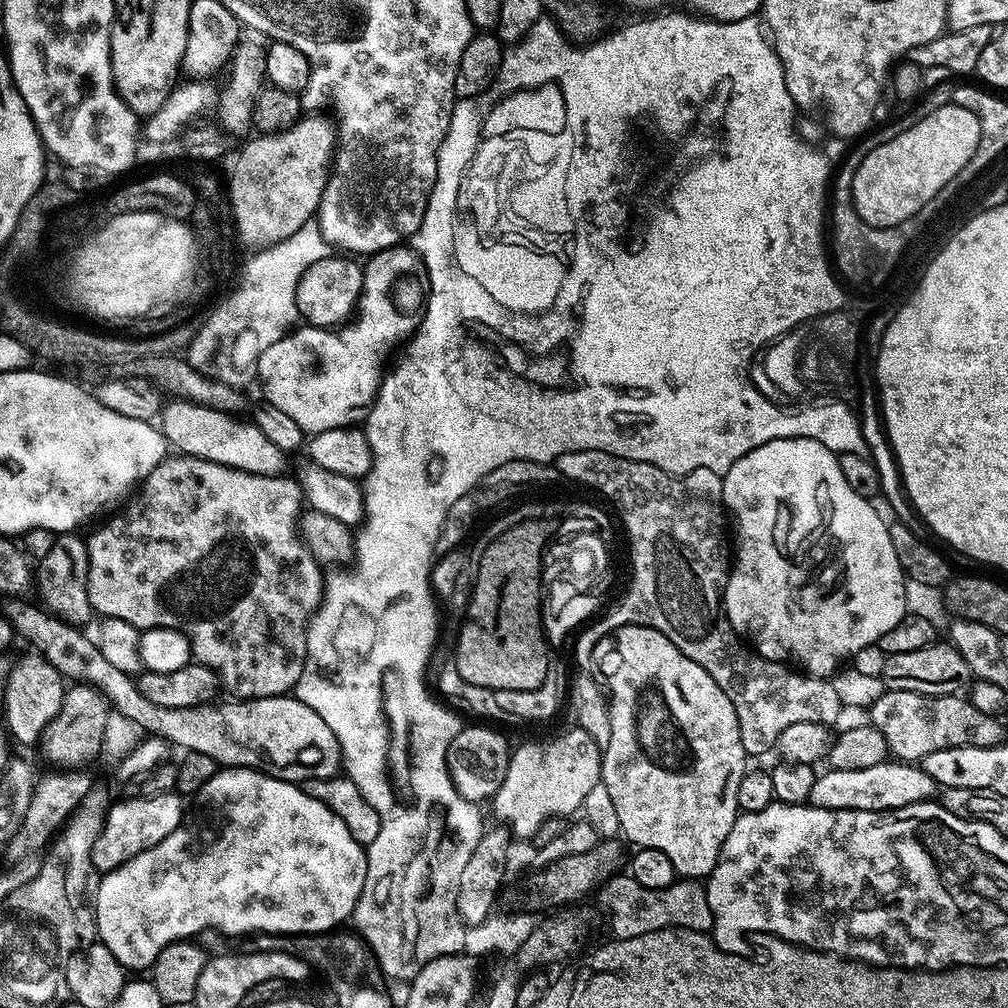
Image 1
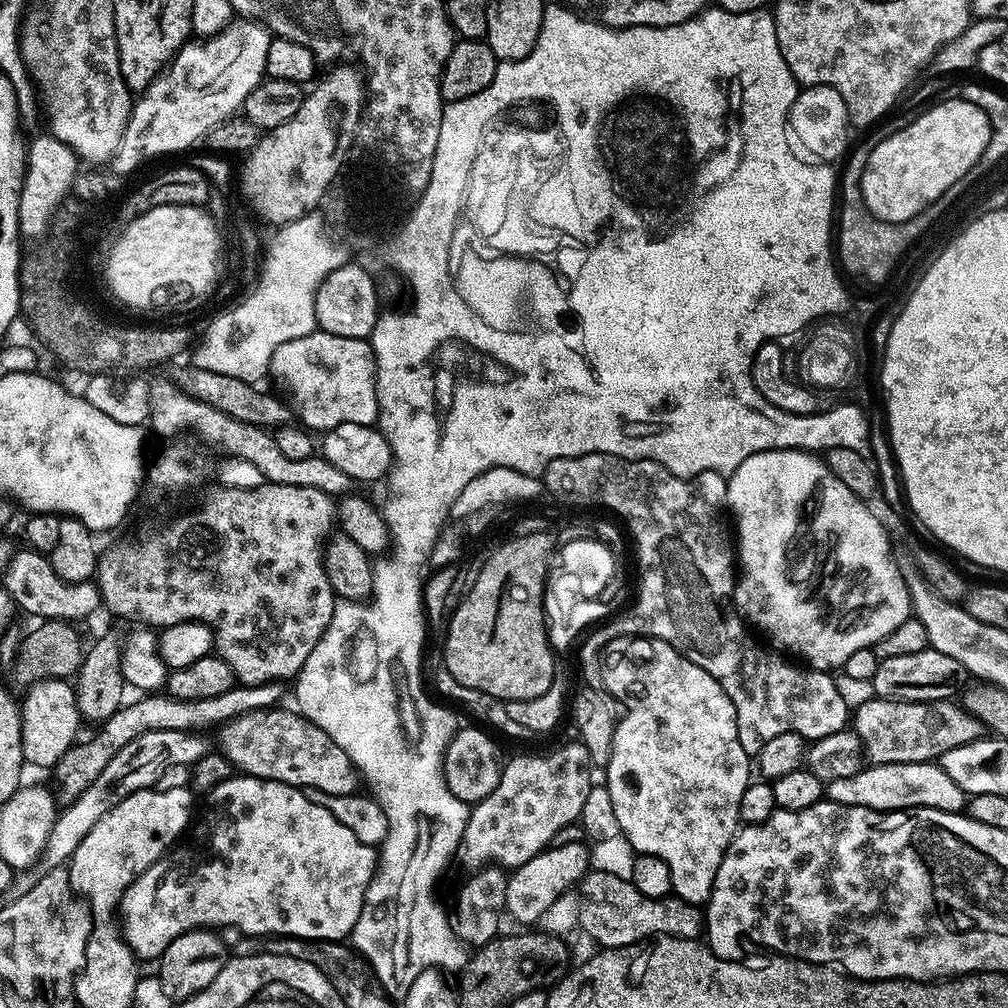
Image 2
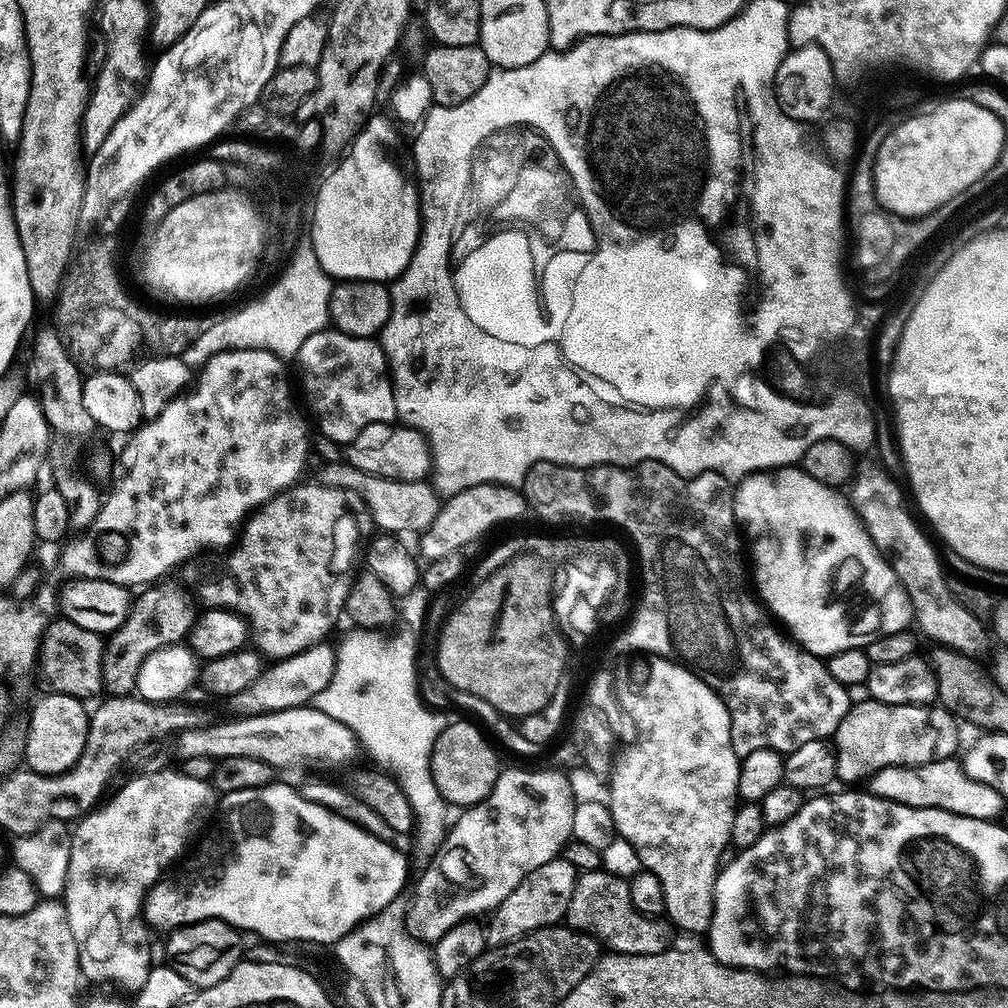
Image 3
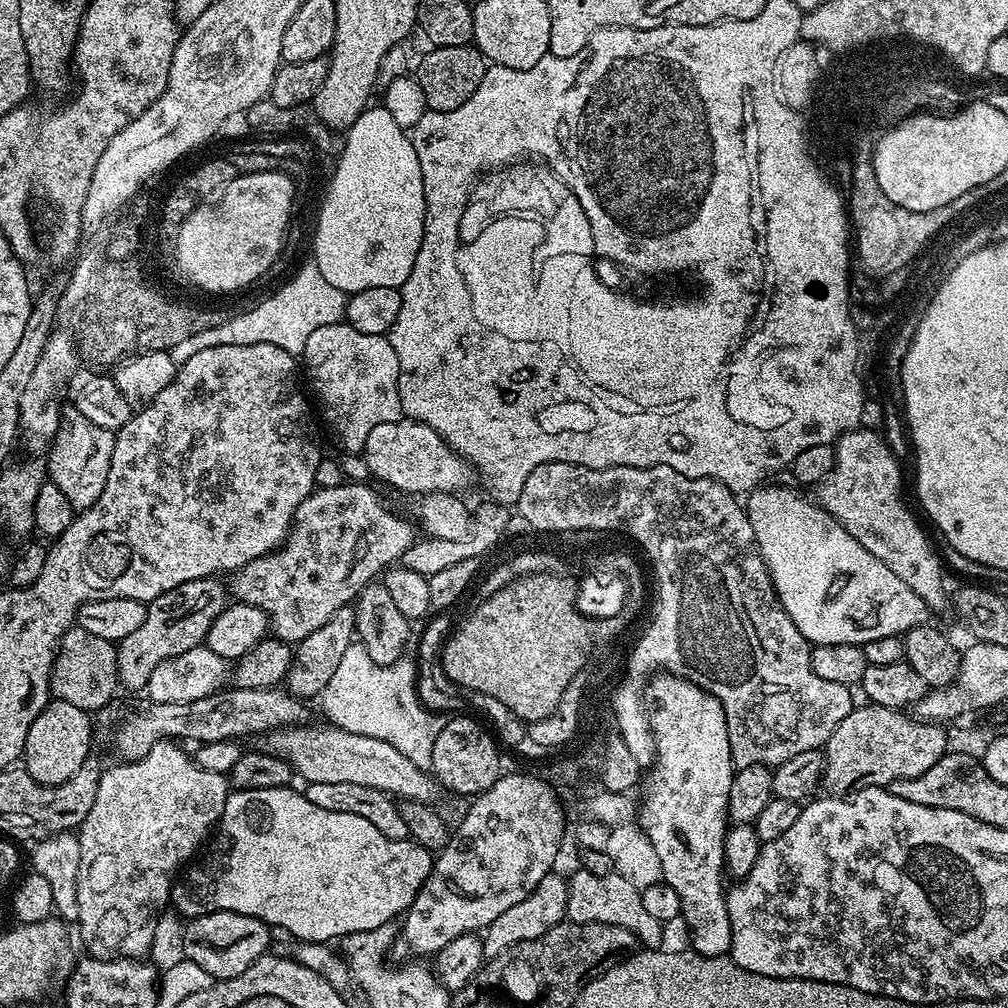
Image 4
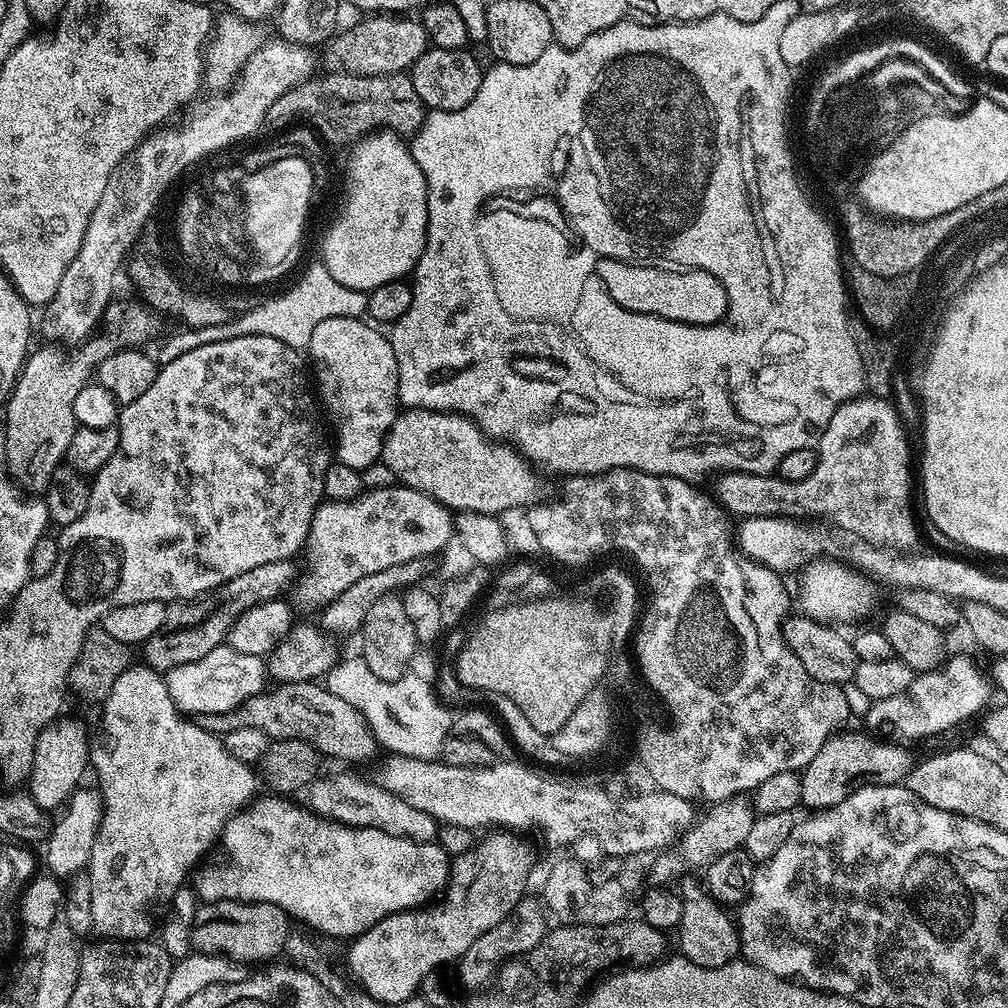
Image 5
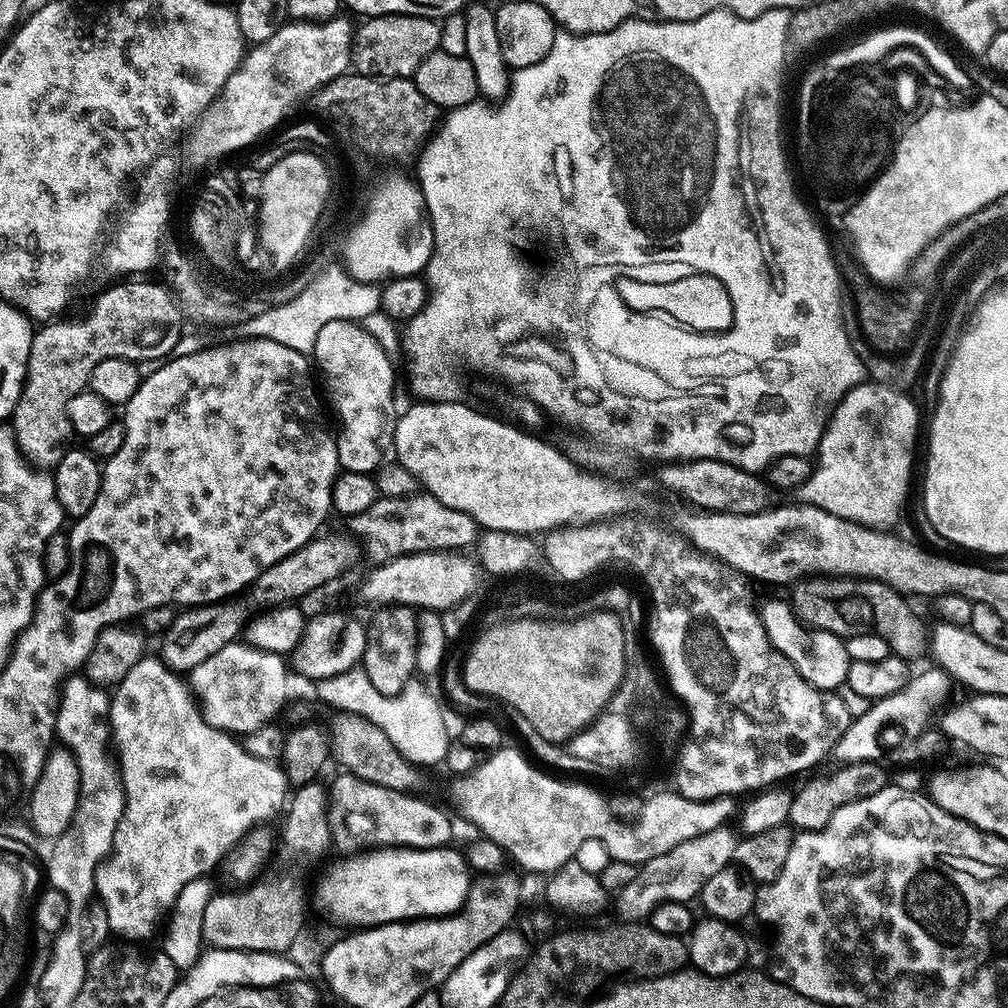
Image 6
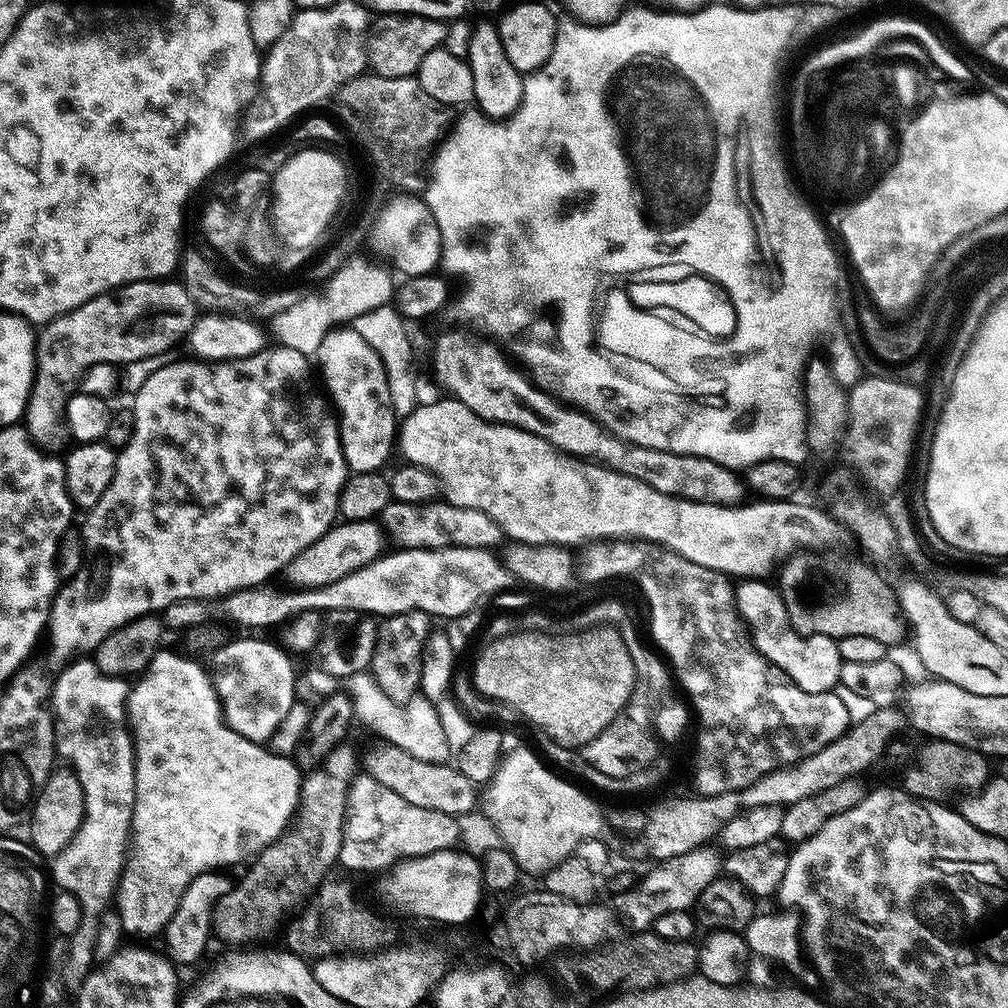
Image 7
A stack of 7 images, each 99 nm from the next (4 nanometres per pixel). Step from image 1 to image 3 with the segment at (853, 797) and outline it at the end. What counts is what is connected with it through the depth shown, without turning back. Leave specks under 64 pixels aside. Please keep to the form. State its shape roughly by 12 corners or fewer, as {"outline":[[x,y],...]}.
{"outline":[[959,759],[890,765],[867,781],[878,798],[995,821],[1006,801]]}

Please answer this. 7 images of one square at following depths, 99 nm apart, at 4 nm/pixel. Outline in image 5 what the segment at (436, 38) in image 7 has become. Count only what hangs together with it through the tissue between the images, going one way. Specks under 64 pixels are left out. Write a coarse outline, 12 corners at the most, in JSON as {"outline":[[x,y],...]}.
{"outline":[[372,14],[323,45],[323,71],[407,73],[430,47],[421,21]]}

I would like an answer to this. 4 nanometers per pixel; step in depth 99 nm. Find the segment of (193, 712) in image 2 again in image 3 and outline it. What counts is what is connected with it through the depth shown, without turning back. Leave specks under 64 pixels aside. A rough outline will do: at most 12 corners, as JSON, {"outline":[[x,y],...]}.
{"outline":[[321,642],[269,663],[238,694],[233,717],[311,705],[336,665]]}

